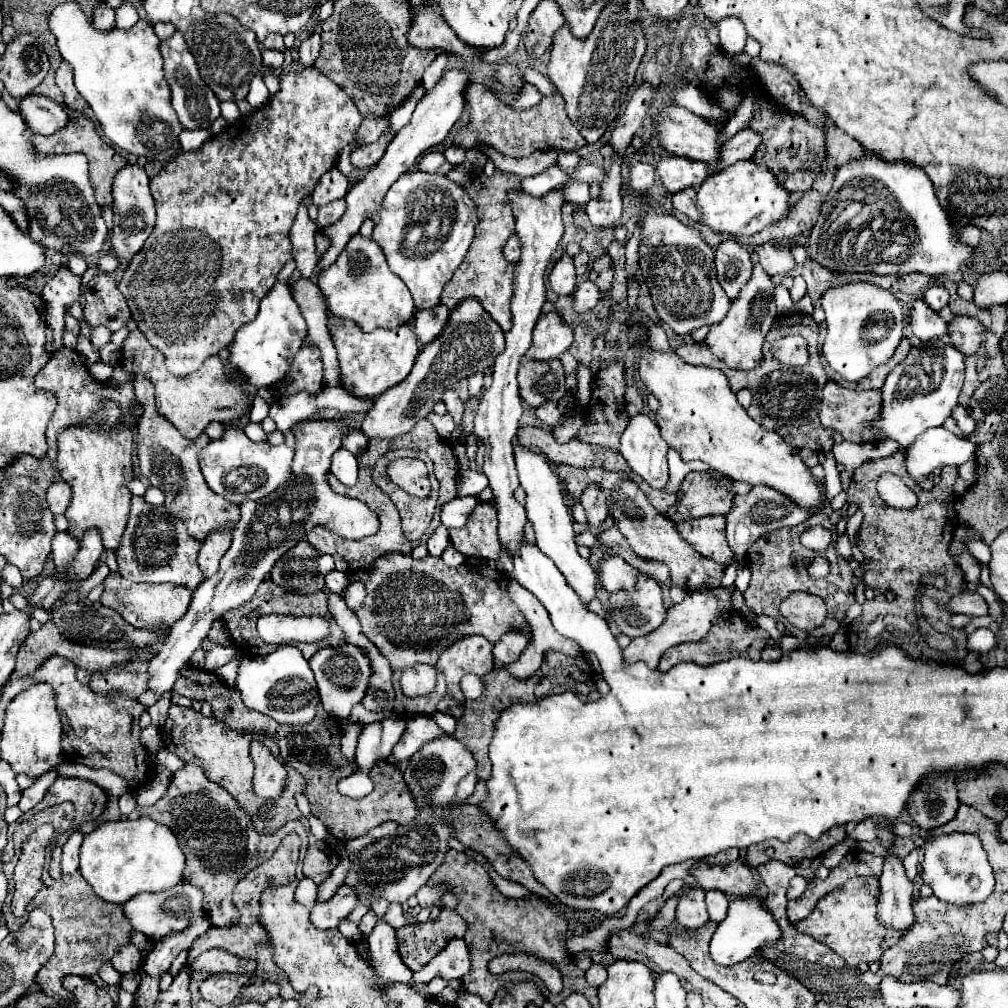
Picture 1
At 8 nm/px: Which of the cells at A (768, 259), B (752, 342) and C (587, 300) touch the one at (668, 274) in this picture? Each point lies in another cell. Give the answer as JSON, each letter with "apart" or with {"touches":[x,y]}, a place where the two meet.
{"A":"apart","B":{"touches":[724,316]},"C":"apart"}

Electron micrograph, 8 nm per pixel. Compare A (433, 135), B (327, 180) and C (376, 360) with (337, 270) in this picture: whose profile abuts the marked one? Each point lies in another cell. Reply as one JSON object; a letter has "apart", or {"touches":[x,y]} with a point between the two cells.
{"A":{"touches":[339,253]},"B":"apart","C":{"touches":[370,330]}}

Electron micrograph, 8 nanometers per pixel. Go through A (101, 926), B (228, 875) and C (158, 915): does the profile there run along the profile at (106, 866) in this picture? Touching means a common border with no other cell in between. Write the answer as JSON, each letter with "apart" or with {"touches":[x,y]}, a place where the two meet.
{"A":{"touches":[96,892]},"B":{"touches":[175,836]},"C":{"touches":[152,891]}}

